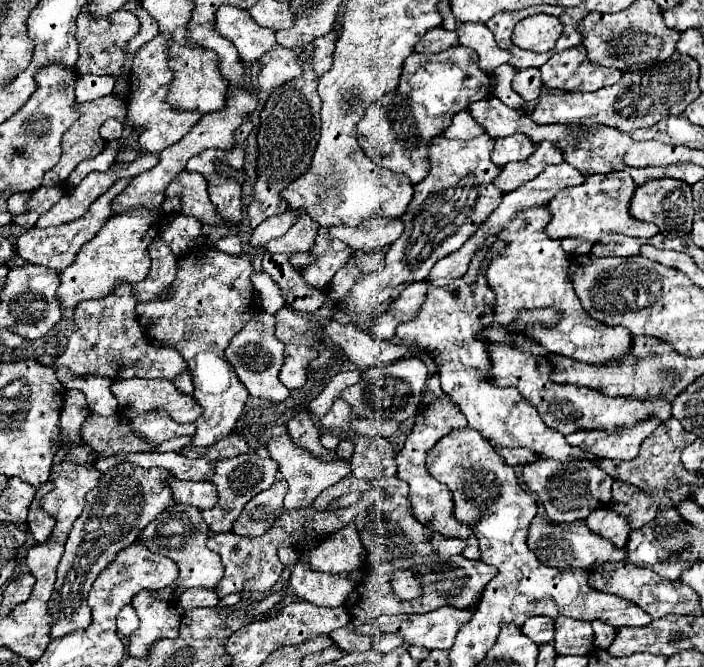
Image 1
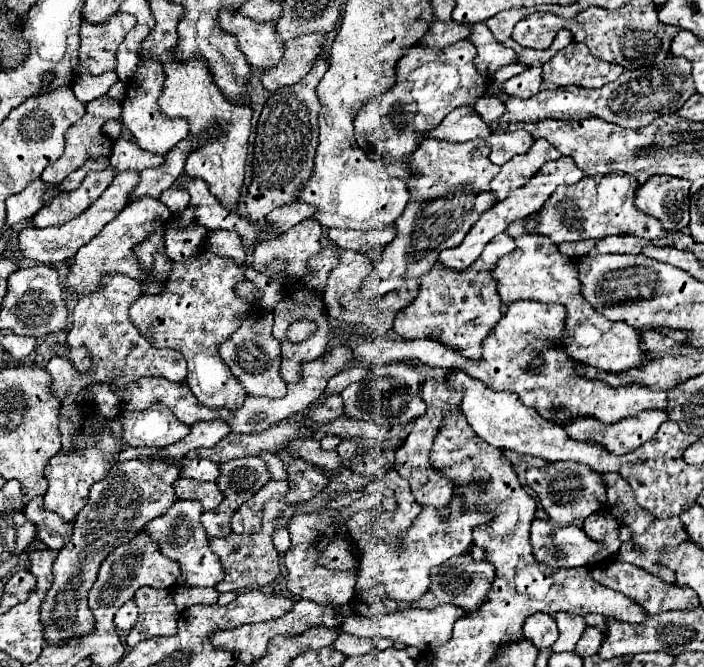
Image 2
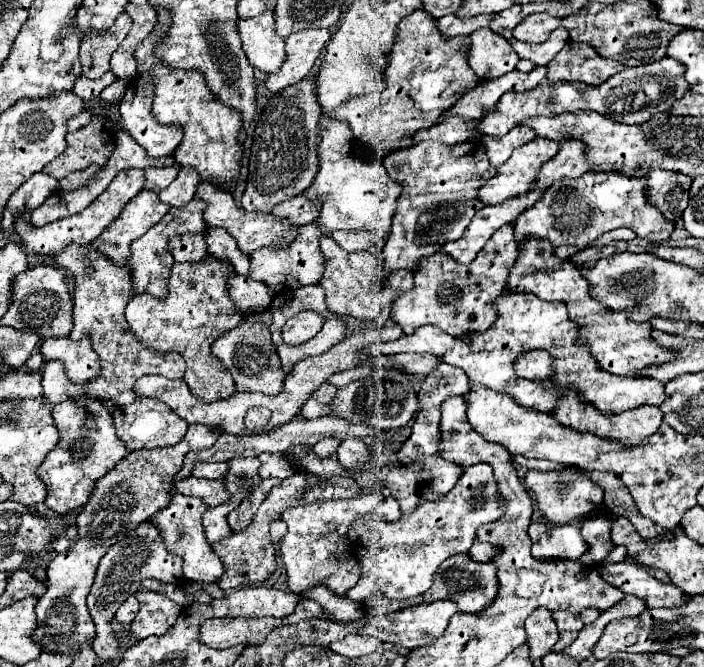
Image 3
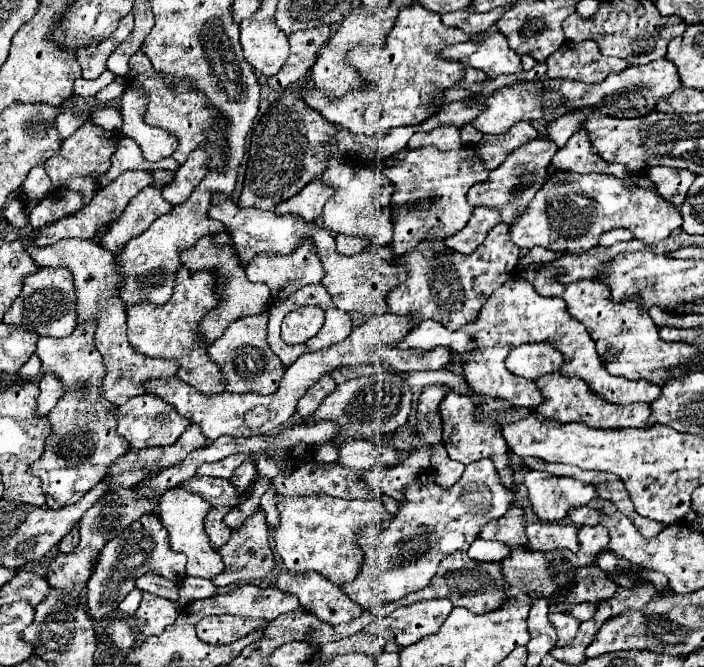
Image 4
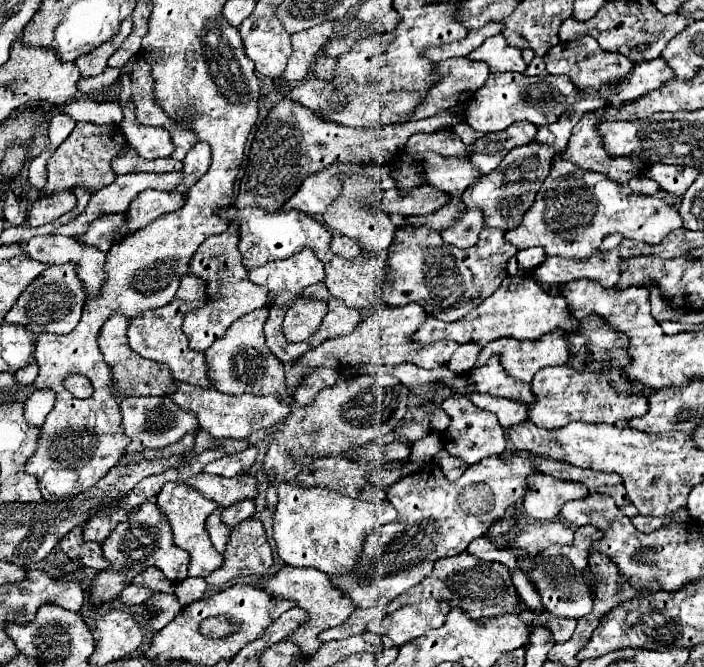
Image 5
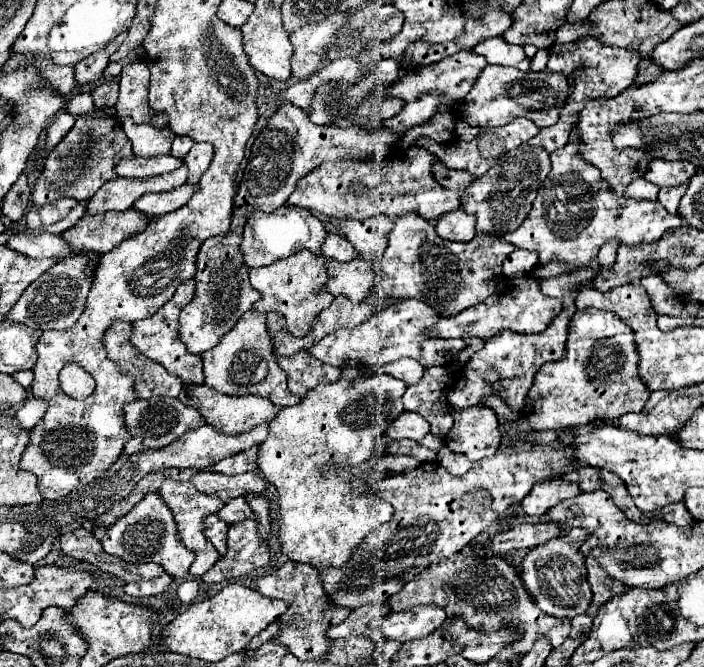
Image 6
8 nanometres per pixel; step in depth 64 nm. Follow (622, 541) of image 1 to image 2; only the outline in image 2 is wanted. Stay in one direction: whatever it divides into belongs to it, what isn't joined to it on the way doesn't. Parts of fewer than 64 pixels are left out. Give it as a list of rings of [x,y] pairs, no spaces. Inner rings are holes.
[[[594,512],[584,520],[584,532],[592,536],[592,540],[604,544],[604,556],[620,550],[620,538],[618,538],[620,522],[610,516],[610,512]]]

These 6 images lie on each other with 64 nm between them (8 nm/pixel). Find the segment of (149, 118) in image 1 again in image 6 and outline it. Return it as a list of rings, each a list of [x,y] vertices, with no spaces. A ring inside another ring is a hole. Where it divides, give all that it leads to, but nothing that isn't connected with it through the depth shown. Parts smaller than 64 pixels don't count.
[[[124,118],[122,130],[132,142],[132,150],[136,156],[152,158],[160,154],[170,154],[170,144],[174,140],[174,134],[170,128],[154,128],[154,126],[138,126],[130,118]]]

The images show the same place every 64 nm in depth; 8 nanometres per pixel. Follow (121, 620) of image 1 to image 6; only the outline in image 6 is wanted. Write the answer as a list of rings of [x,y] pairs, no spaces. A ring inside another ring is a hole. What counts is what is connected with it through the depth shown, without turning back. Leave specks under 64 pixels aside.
[[[162,574],[162,576],[156,578],[156,580],[140,580],[140,582],[124,584],[124,592],[126,592],[128,596],[134,596],[134,598],[146,598],[146,596],[162,594],[164,590],[168,590],[170,584],[172,584],[172,576]]]

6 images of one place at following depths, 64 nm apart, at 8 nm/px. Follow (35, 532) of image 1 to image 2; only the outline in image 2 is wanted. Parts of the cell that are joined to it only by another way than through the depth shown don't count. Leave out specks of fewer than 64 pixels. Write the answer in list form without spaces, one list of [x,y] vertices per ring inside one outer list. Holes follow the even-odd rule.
[[[36,496],[28,502],[24,514],[28,516],[28,520],[36,526],[38,538],[40,542],[44,542],[48,548],[52,550],[60,550],[72,534],[72,524],[64,524],[60,520],[60,516],[44,510],[42,506],[42,496]]]

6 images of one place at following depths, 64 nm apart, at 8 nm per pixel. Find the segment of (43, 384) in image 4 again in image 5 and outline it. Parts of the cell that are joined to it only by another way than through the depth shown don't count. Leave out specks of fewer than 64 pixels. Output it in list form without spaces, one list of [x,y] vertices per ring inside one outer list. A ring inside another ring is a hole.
[[[50,388],[34,390],[34,392],[28,396],[26,406],[24,406],[28,424],[32,424],[32,426],[42,426],[44,420],[46,420],[46,416],[48,416],[48,412],[50,412],[52,406],[54,406],[54,400],[56,400],[54,390],[50,390]]]

